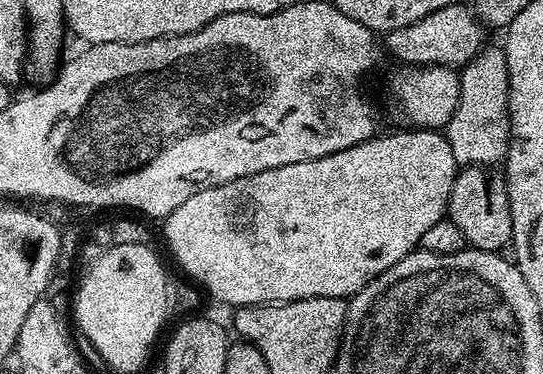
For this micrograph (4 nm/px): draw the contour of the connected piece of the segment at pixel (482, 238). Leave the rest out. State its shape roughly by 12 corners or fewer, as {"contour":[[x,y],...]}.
{"contour":[[464,167],[447,218],[472,249],[512,243],[504,177]]}

